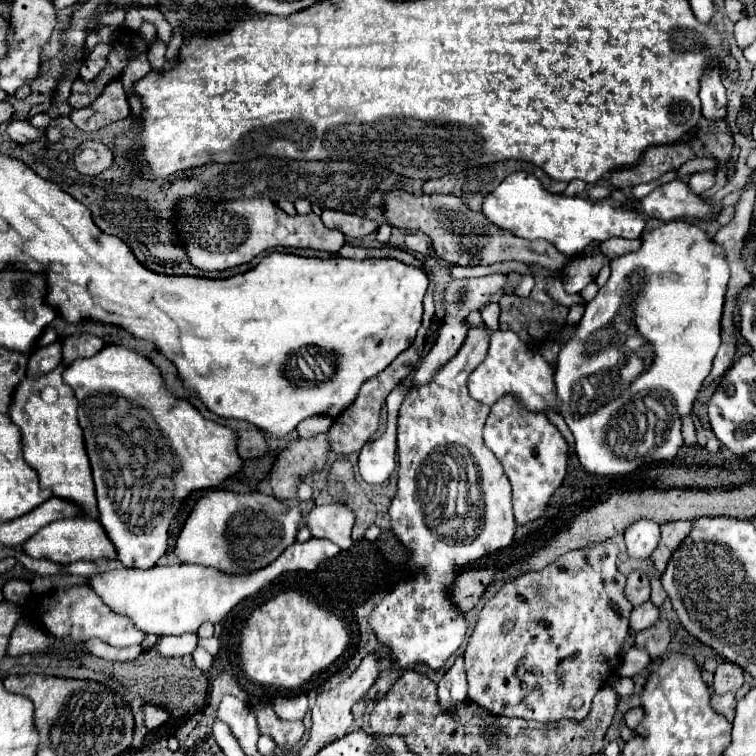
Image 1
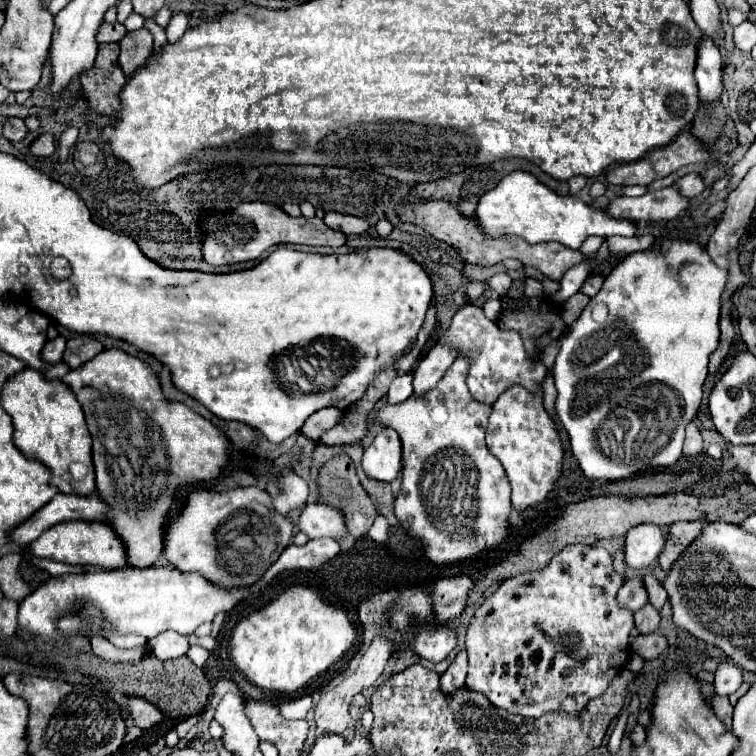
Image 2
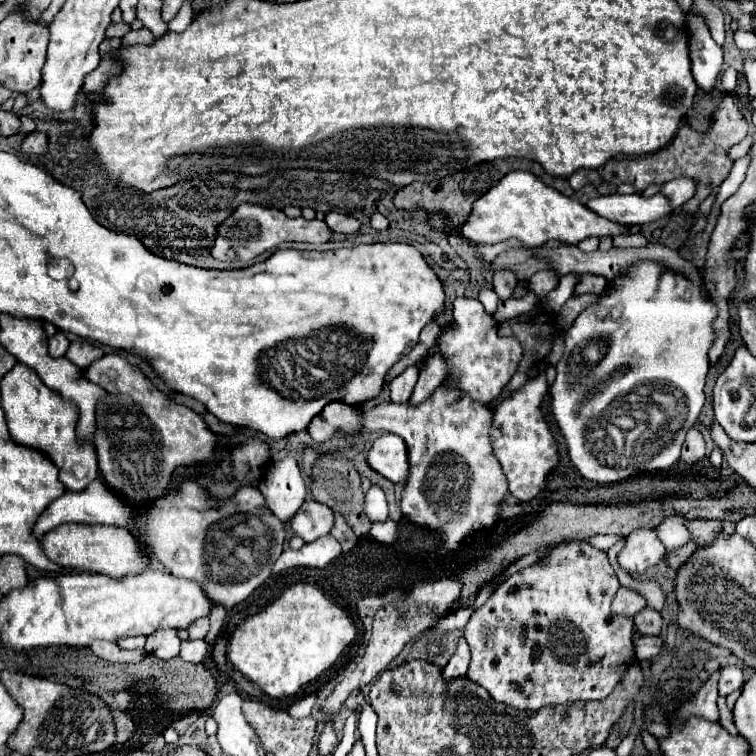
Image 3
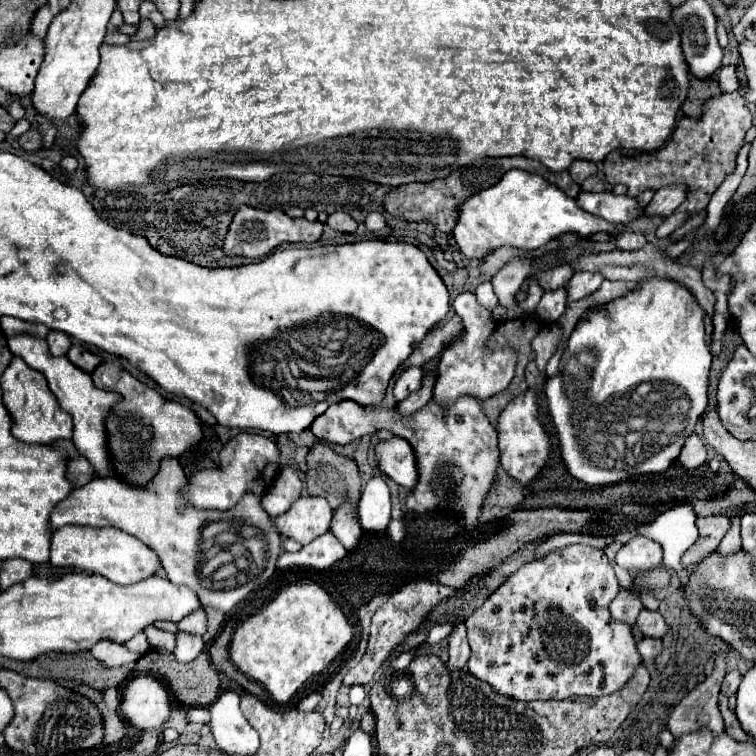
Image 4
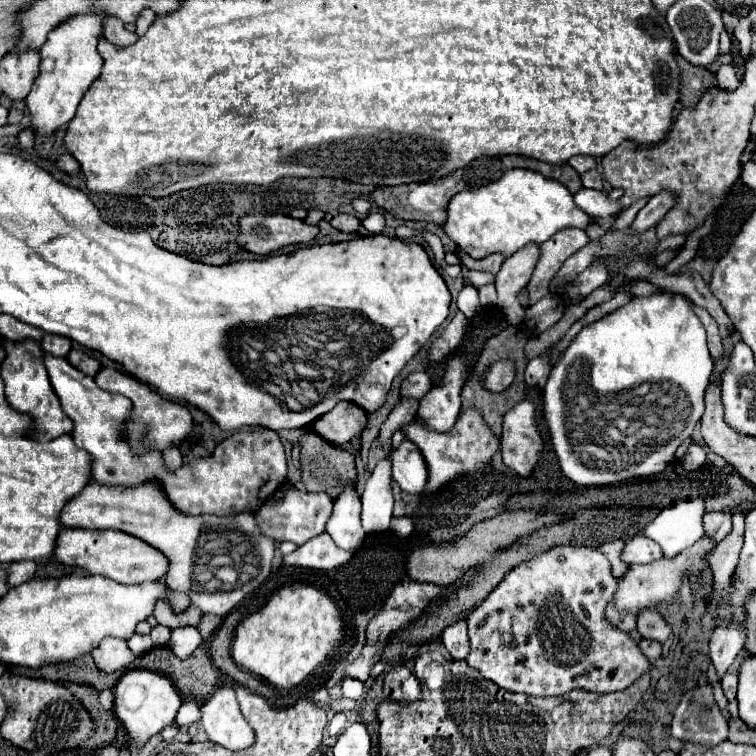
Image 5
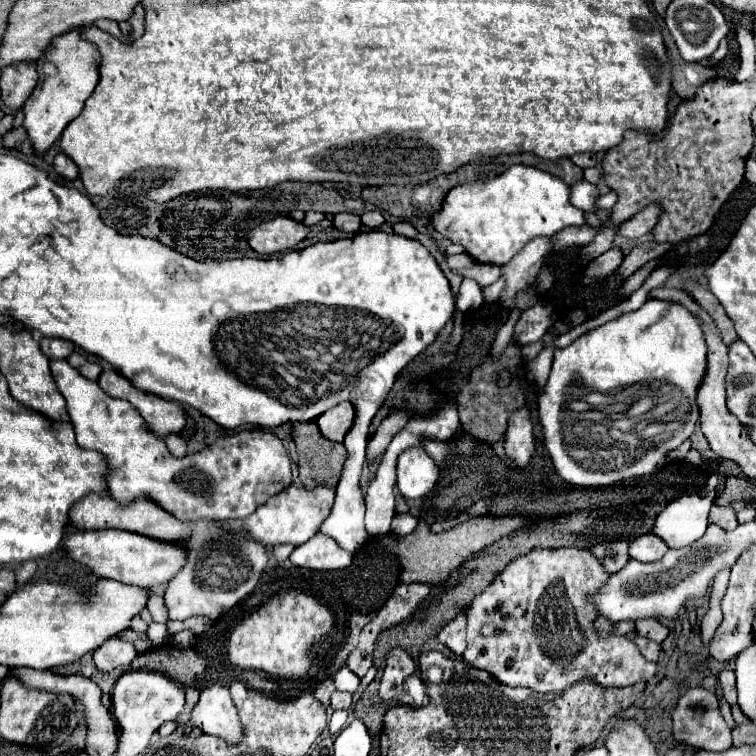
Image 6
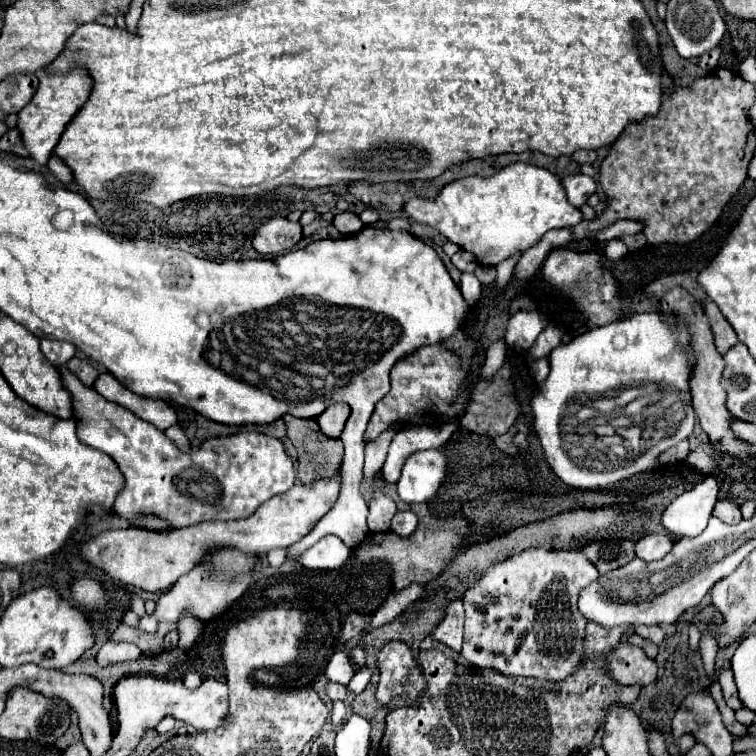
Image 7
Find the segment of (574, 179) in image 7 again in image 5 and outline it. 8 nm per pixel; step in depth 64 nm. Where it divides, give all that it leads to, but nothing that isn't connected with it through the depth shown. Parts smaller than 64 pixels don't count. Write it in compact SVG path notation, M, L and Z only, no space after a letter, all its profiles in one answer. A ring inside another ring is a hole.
M580 188L574 194L574 202L578 208L582 208L586 214L590 214L592 218L600 218L600 216L616 216L620 212L618 202L610 202L606 198L604 192L600 190L592 190L592 188Z

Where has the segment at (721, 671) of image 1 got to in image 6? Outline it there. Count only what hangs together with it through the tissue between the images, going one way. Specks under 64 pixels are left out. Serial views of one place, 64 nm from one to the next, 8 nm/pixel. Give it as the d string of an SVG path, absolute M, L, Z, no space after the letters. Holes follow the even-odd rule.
M722 670L720 672L720 686L724 692L724 698L730 706L736 704L736 680L734 680L734 672L732 670Z

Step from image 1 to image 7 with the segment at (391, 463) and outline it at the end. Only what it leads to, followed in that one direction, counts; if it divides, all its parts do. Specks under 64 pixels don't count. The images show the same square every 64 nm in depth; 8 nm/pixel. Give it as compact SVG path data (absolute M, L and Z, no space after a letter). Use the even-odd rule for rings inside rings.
M446 446L412 454L398 480L398 496L406 504L426 504L444 484L448 474Z

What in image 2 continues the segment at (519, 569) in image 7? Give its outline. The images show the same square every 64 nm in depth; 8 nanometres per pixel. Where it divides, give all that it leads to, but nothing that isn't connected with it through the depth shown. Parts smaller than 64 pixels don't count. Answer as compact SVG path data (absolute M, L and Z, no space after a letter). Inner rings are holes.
M572 544L572 548L564 548L564 552L558 552L552 558L552 562L546 568L542 568L540 572L524 572L524 574L516 574L516 576L504 580L504 584L496 590L496 594L484 600L484 604L476 610L476 614L472 616L472 620L468 624L468 632L466 632L466 650L468 650L466 686L476 692L484 692L486 698L494 706L504 708L510 714L522 714L524 718L538 718L550 710L564 710L570 714L580 712L588 704L588 700L602 696L608 690L612 678L618 676L620 670L630 660L628 638L630 638L630 630L634 628L634 618L632 618L632 612L626 612L626 610L618 608L618 604L616 604L616 592L622 584L624 584L624 580L620 580L620 576L612 568L612 554L604 546L588 546L588 544Z

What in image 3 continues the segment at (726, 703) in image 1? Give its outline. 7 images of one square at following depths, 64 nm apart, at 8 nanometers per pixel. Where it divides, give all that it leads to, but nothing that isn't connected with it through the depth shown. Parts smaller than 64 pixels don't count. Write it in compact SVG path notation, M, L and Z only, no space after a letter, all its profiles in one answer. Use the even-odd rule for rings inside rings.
M718 698L718 708L720 708L720 726L724 726L732 736L736 736L738 734L738 730L736 730L736 726L734 726L734 720L732 720L732 712L728 710L728 706L726 706L726 698Z

